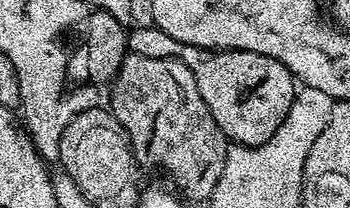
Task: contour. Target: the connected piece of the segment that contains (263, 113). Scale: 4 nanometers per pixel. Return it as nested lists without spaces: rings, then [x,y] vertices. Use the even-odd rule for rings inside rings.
[[[181,45],[176,50],[175,58],[191,69],[195,85],[199,85],[199,97],[203,97],[230,144],[258,147],[283,125],[298,88],[293,74],[282,63],[250,51],[219,51],[192,45]]]

